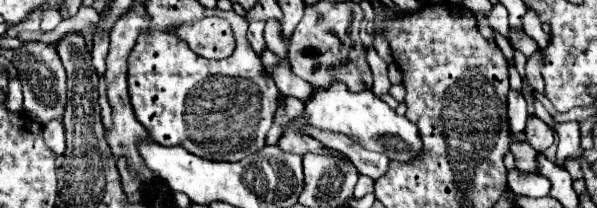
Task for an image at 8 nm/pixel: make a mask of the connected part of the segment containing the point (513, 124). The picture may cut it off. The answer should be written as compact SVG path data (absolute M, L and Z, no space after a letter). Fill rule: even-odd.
M508 92L508 126L510 136L516 136L524 130L524 120L528 118L526 100L522 92Z

